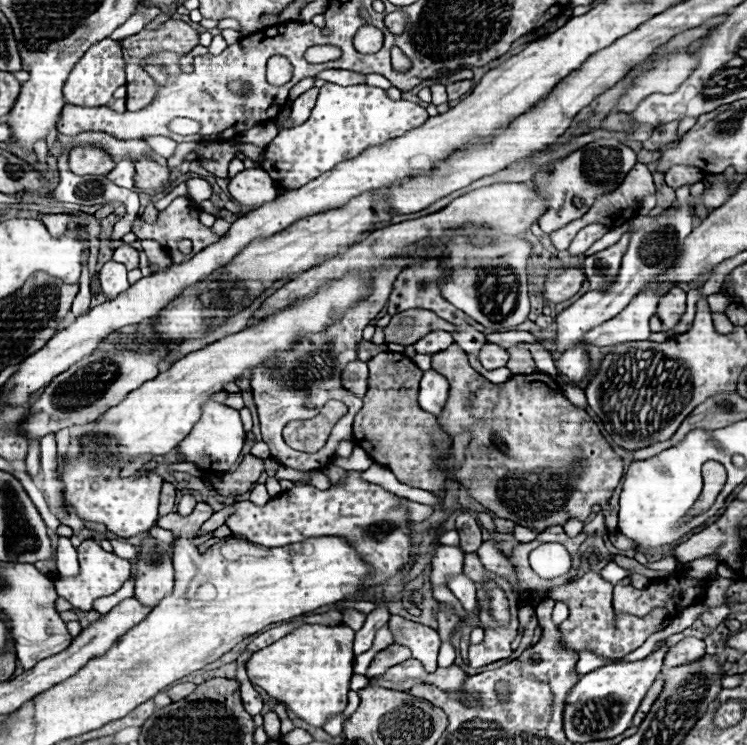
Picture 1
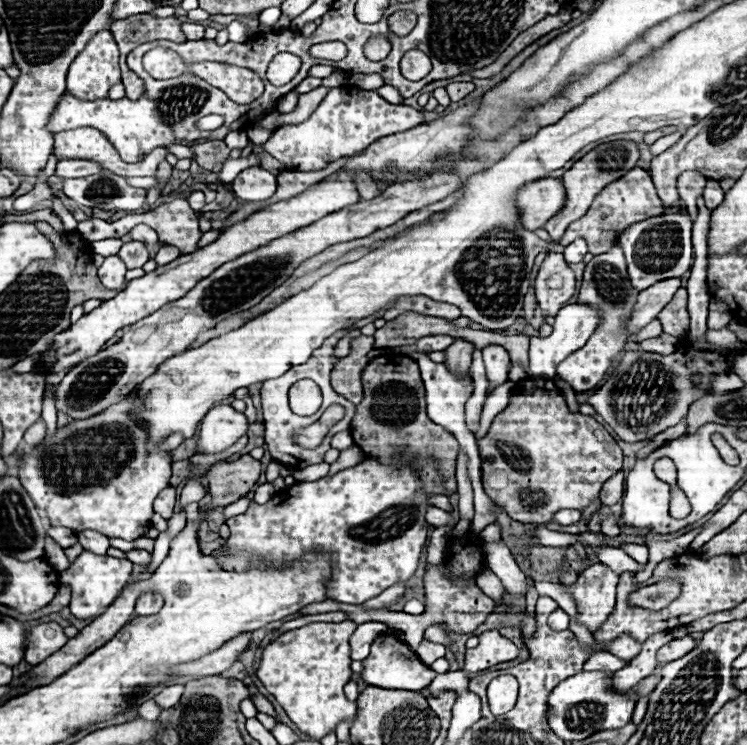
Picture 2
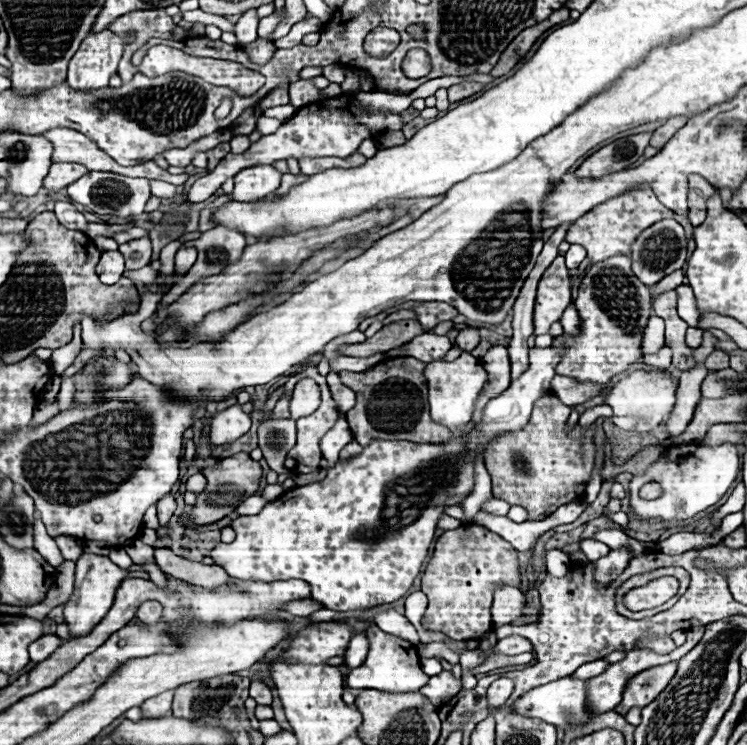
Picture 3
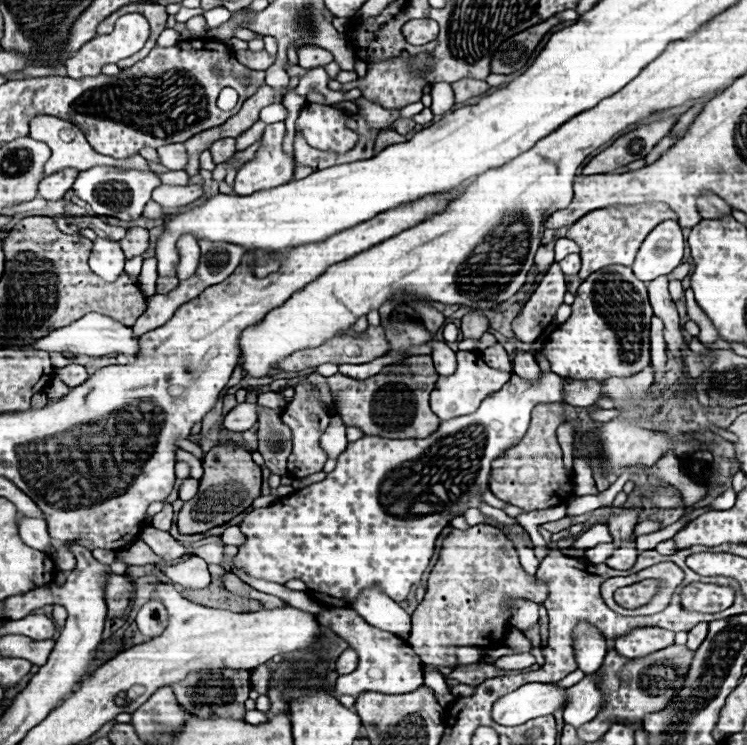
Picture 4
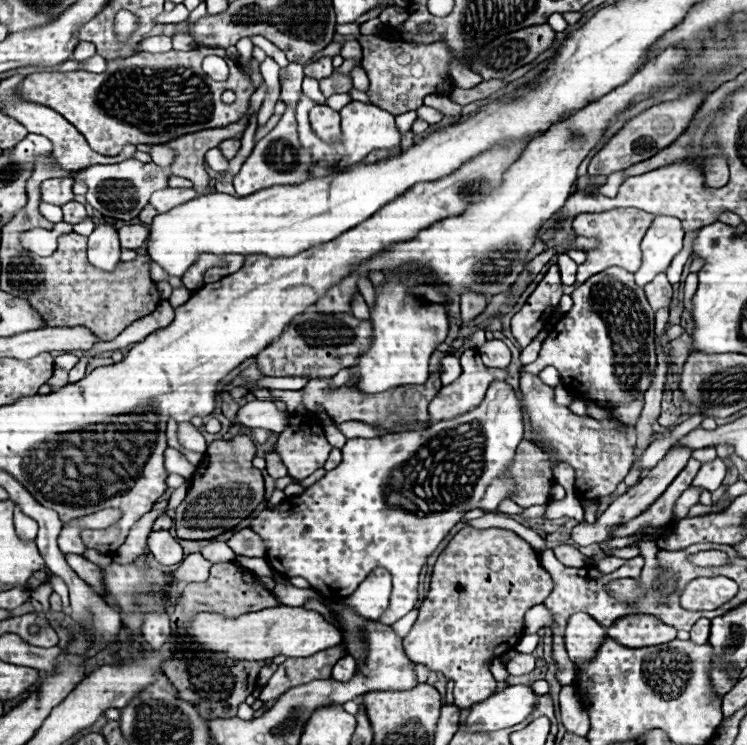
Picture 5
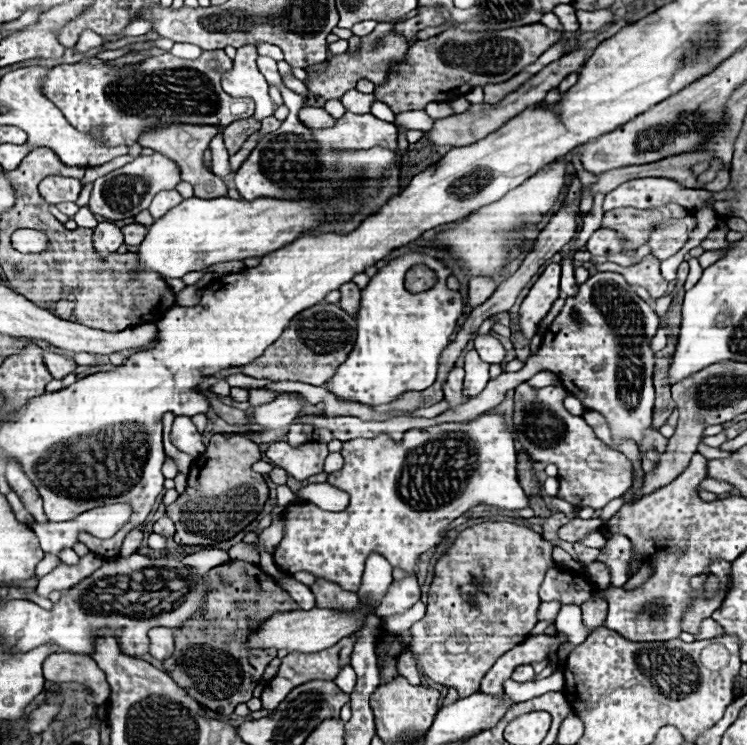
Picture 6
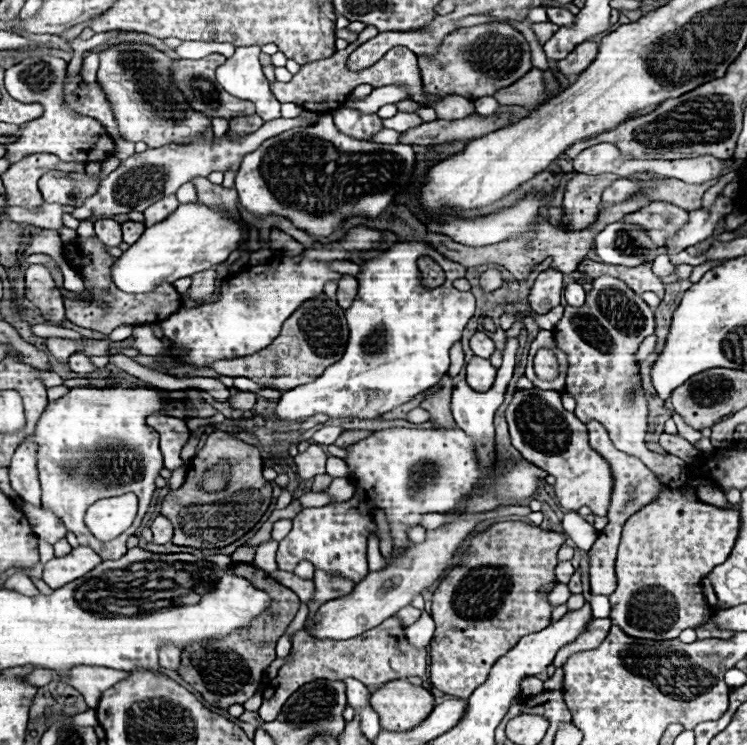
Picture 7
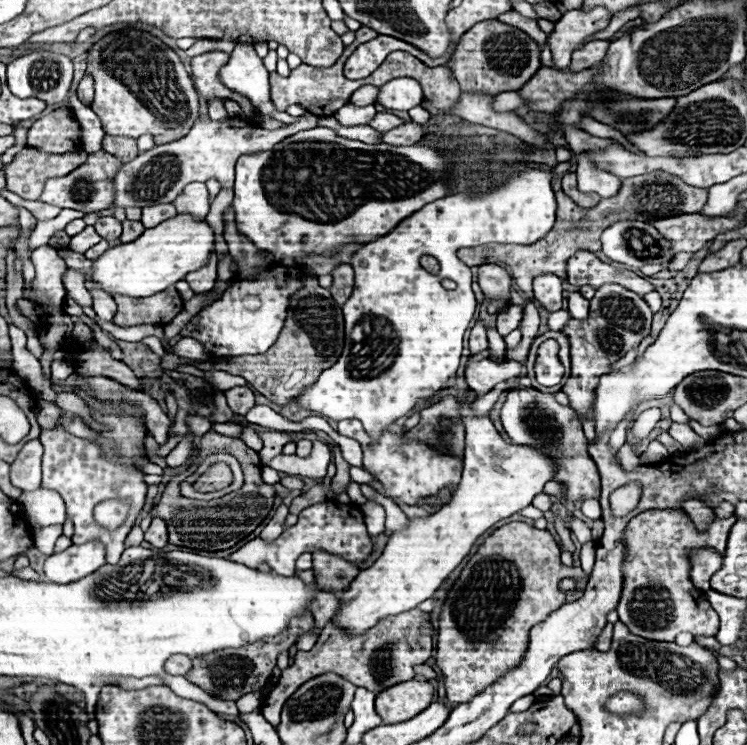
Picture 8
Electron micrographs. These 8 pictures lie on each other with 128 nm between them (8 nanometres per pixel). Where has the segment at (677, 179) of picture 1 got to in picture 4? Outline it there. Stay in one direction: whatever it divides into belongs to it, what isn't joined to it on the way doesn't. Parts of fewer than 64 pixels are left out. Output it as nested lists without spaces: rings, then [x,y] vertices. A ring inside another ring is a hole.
[[[702,192],[696,200],[700,218],[718,218],[722,214],[730,214],[730,206],[712,192]]]

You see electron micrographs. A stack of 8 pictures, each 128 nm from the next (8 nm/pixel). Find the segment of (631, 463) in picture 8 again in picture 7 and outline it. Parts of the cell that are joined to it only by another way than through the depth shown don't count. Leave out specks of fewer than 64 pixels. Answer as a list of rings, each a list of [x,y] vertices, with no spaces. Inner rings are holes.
[[[600,276],[592,280],[592,290],[586,292],[586,302],[580,308],[566,306],[562,320],[552,332],[556,346],[568,356],[566,392],[578,402],[574,414],[582,422],[598,420],[604,424],[612,444],[626,454],[638,456],[666,486],[682,486],[686,482],[686,464],[678,456],[650,452],[644,442],[648,428],[648,402],[642,390],[636,352],[642,340],[654,334],[654,312],[650,306],[622,280]]]

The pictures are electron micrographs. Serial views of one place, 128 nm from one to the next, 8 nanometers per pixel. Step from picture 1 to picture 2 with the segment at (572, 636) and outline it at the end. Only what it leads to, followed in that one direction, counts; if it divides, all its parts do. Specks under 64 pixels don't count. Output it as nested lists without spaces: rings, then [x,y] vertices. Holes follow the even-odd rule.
[[[592,564],[586,568],[578,580],[566,590],[576,602],[576,620],[586,626],[592,634],[598,632],[602,622],[610,616],[616,603],[618,576],[604,564]],[[622,634],[622,636],[614,638],[614,640],[606,646],[608,652],[612,652],[614,656],[618,656],[618,658],[622,658],[622,660],[634,658],[640,648],[642,648],[642,644],[640,644],[638,640],[634,640],[630,634]]]

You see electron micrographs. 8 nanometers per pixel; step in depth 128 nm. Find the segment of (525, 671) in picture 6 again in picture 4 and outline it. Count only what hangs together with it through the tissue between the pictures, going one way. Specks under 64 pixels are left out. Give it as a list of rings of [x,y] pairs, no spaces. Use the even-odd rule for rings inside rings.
[[[522,652],[522,654],[512,654],[512,656],[502,656],[494,662],[494,666],[498,670],[524,670],[528,666],[534,664],[534,656],[530,652]]]

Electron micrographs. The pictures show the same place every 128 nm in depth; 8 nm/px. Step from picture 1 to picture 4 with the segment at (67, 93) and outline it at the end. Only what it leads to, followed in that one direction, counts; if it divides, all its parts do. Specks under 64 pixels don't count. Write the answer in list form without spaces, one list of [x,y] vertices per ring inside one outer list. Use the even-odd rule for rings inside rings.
[[[126,14],[122,18],[116,20],[114,32],[106,34],[106,36],[96,36],[90,42],[86,42],[78,52],[74,52],[74,56],[70,56],[64,66],[68,70],[68,76],[74,80],[80,78],[88,78],[88,76],[100,76],[102,74],[102,66],[106,64],[116,64],[118,60],[132,56],[134,52],[138,52],[138,48],[142,48],[142,44],[148,40],[148,22],[144,20],[144,16],[140,14]]]

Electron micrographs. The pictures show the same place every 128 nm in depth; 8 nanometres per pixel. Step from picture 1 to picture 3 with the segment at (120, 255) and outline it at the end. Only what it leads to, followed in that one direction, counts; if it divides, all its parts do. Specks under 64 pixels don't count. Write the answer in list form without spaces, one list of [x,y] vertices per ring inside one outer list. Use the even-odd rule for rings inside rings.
[[[140,238],[140,240],[120,244],[118,250],[126,258],[126,270],[138,270],[138,268],[150,264],[150,254],[152,254],[150,238]]]

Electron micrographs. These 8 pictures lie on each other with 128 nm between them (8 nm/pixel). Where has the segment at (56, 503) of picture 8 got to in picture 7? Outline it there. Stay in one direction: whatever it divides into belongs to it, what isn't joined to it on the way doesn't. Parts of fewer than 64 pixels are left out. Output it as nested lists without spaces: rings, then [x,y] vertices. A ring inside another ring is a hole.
[[[24,504],[24,514],[34,530],[34,534],[48,544],[56,544],[58,540],[64,540],[68,530],[66,526],[50,510],[44,508],[34,508],[32,504]]]

